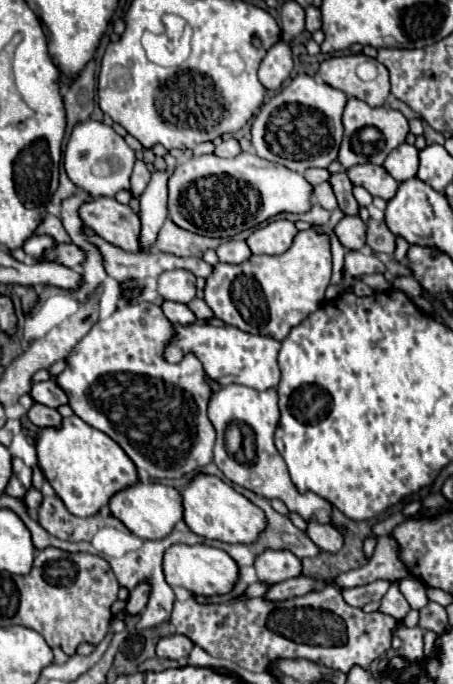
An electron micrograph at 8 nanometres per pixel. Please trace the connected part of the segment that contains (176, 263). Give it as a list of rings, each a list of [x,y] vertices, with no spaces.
[[[87,231],[87,233],[91,235],[91,241],[93,241],[93,243],[101,249],[101,253],[103,253],[107,275],[111,275],[111,277],[117,279],[117,281],[127,281],[127,279],[139,281],[139,283],[144,286],[141,293],[143,294],[142,298],[159,306],[162,305],[164,300],[157,291],[157,277],[159,277],[163,271],[183,267],[183,269],[189,269],[189,271],[193,271],[197,277],[203,277],[203,279],[207,279],[207,277],[213,273],[213,265],[205,263],[205,261],[199,259],[199,257],[187,257],[187,259],[183,259],[183,257],[175,257],[175,255],[159,253],[159,251],[149,251],[149,253],[137,253],[137,255],[133,255],[133,253],[125,253],[125,251],[113,247],[111,243],[105,243],[105,239],[101,239],[101,237],[95,235],[93,231]]]

